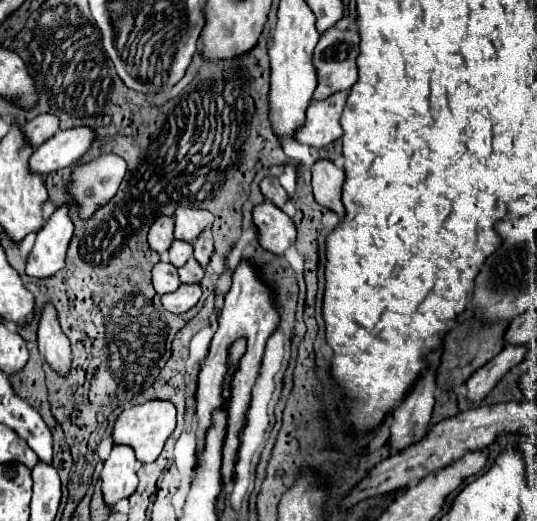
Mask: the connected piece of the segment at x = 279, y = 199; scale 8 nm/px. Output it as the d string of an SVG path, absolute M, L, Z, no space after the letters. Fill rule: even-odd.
M264 177L262 183L260 183L260 191L262 195L272 201L276 207L282 207L286 201L288 201L288 195L284 191L284 187L278 183L276 177Z

